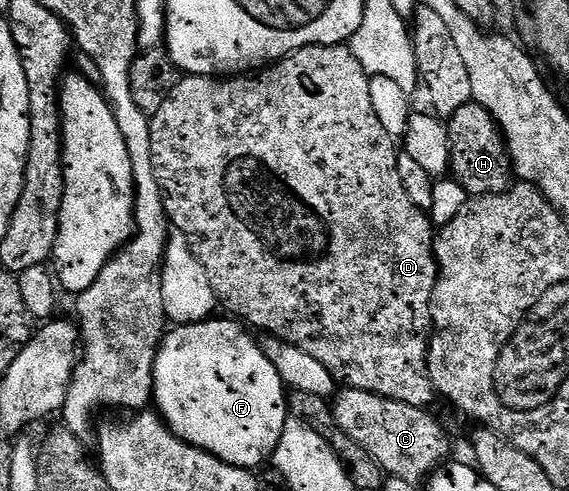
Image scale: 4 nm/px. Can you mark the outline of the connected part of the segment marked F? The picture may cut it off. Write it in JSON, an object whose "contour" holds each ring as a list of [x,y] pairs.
{"contour":[[[210,316],[203,322],[177,324],[166,333],[163,341],[160,343],[157,352],[157,363],[153,369],[153,397],[155,399],[155,406],[173,434],[179,436],[187,444],[191,444],[200,450],[205,450],[208,454],[213,454],[219,460],[223,460],[232,466],[256,471],[258,469],[257,466],[262,465],[261,467],[264,467],[267,460],[272,459],[275,448],[279,444],[279,436],[283,436],[283,428],[287,421],[287,387],[279,376],[279,372],[275,372],[275,364],[271,364],[271,360],[267,360],[262,343],[260,341],[256,342],[252,338],[254,335],[240,321],[234,320],[229,316],[217,317]]]}

